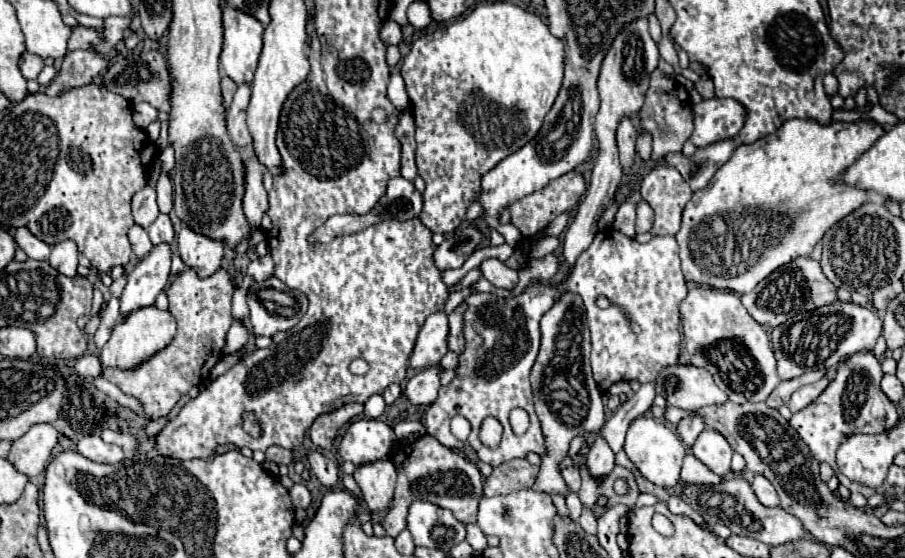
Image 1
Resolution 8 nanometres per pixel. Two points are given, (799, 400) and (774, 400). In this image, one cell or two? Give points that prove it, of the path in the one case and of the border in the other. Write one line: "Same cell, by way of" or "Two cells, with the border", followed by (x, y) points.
Two cells, with the border (787, 404), (788, 401), (790, 401), (791, 396), (799, 388), (802, 388), (807, 384), (812, 384), (813, 382), (820, 380), (824, 375), (828, 374)

